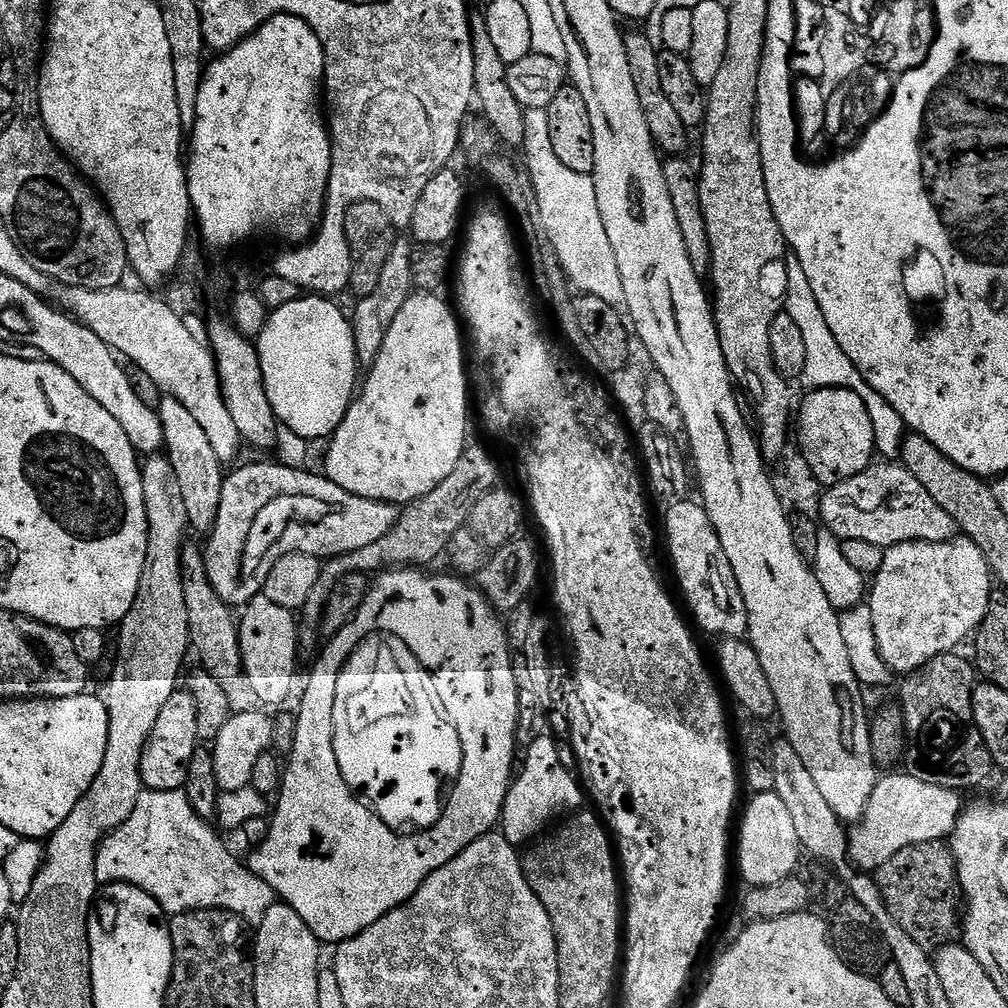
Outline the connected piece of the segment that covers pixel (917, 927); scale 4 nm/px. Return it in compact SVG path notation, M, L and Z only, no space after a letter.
M944 840L918 842L914 846L906 846L906 850L898 850L898 854L890 858L890 862L876 869L874 879L894 922L898 922L898 926L902 926L902 930L906 930L906 934L910 934L910 938L918 942L918 946L935 950L957 939L962 928L962 893L956 859L952 856L951 847Z

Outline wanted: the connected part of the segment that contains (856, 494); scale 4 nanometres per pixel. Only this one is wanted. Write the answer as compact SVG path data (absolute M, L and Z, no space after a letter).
M896 462L880 463L884 464L869 465L862 474L831 485L822 494L819 519L838 540L869 542L887 550L902 542L921 540L941 544L957 539L954 518L930 498L930 490L914 474Z

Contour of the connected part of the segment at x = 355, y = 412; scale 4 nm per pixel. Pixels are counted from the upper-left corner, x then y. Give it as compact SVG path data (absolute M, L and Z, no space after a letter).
M413 294L406 302L406 306L398 310L398 318L394 318L394 326L390 326L390 334L386 336L380 356L367 373L368 381L365 384L363 381L358 395L348 407L348 413L344 415L344 421L330 437L332 443L332 453L328 456L328 464L332 467L330 479L338 486L342 486L342 490L358 498L381 500L397 506L413 504L415 500L422 499L426 494L430 494L430 490L440 485L454 470L454 466L458 466L460 456L464 453L466 447L464 439L468 436L468 376L464 373L464 344L460 341L460 328L456 325L457 313L455 311L452 313L440 299L441 297L436 294Z

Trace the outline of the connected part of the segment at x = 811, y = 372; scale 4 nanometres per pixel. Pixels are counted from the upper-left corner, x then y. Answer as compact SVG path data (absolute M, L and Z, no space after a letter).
M793 255L788 256L788 277L786 278L786 298L783 311L788 312L790 318L794 318L795 324L798 325L798 331L802 334L802 339L806 341L806 370L802 377L805 389L845 388L858 394L858 398L862 398L862 402L866 402L868 413L872 419L877 453L884 458L899 457L906 435L904 421L886 402L886 398L882 398L882 394L878 394L878 390L874 390L868 385L866 378L862 378L862 374L856 369L854 362L850 362L850 358L846 358L842 346L838 346L838 338L834 338L834 330L830 330L830 325L822 315L822 310L818 306L818 298L814 298L814 289L810 287L810 281L806 279L806 274L802 271L802 262L798 262L798 258Z

